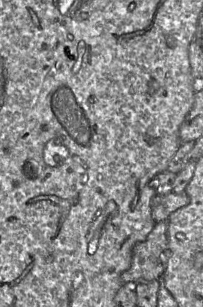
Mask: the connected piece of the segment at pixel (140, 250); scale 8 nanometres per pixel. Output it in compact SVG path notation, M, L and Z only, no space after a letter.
M168 220L157 222L146 240L132 250L130 267L121 274L123 284L151 282L164 273L168 262Z

